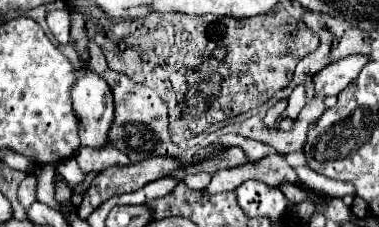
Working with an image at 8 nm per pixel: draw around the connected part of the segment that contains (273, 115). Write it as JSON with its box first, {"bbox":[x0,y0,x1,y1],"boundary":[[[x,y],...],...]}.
{"bbox":[263,99,287,121],"boundary":[[[279,99],[267,113],[263,113],[263,117],[267,117],[267,121],[279,121],[279,117],[285,109],[287,109],[287,99]]]}

